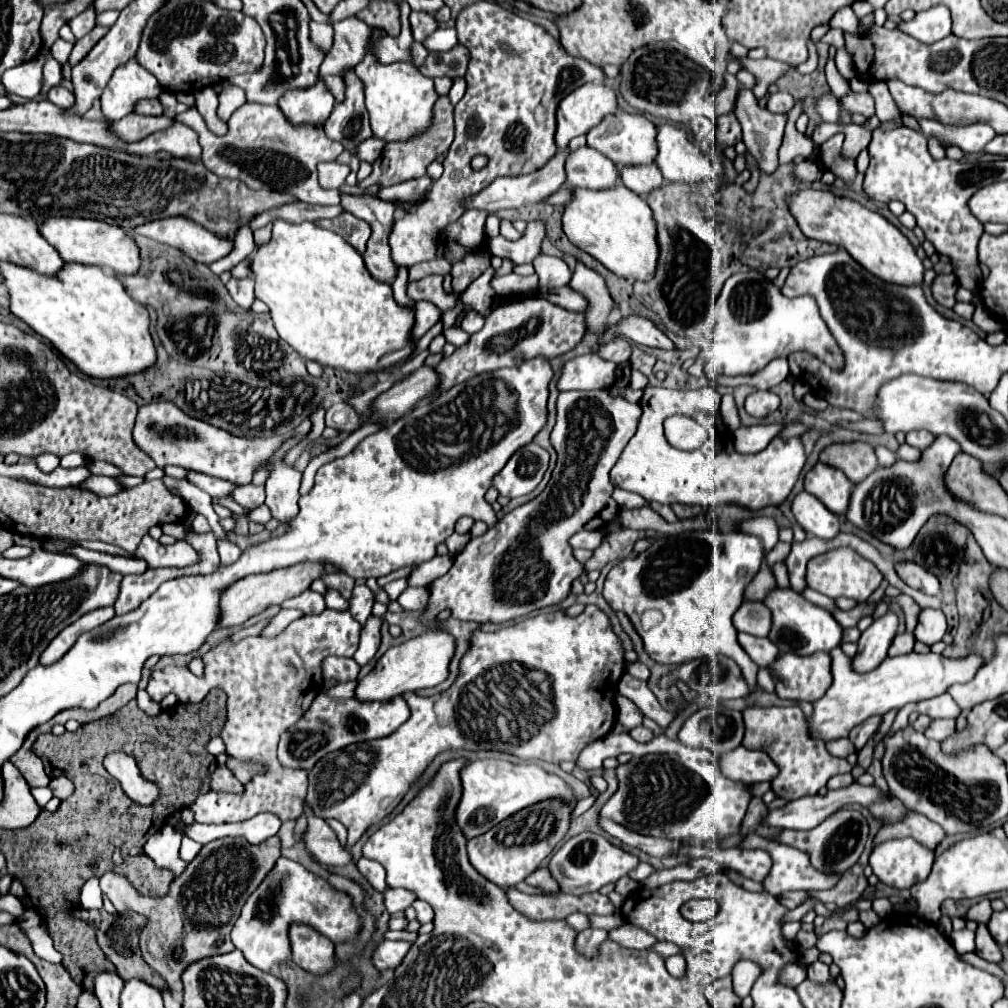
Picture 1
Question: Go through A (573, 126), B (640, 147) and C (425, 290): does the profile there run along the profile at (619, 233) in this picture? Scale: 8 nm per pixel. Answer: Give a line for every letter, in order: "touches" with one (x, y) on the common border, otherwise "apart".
A: apart
B: apart
C: apart

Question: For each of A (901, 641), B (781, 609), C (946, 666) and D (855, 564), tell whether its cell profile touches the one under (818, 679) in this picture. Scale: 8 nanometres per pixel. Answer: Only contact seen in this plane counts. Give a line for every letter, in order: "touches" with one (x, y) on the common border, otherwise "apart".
A: apart
B: touches (804, 655)
C: touches (831, 680)
D: apart

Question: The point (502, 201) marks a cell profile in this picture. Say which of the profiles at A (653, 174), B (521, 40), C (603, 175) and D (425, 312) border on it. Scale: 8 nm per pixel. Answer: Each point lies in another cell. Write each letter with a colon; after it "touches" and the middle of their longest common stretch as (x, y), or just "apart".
A: apart
B: touches (505, 175)
C: touches (565, 168)
D: apart

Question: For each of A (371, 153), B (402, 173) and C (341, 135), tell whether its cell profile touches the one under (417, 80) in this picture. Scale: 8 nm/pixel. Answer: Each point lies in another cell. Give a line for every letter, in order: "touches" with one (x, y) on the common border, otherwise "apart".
A: touches (379, 138)
B: touches (417, 132)
C: touches (363, 100)

